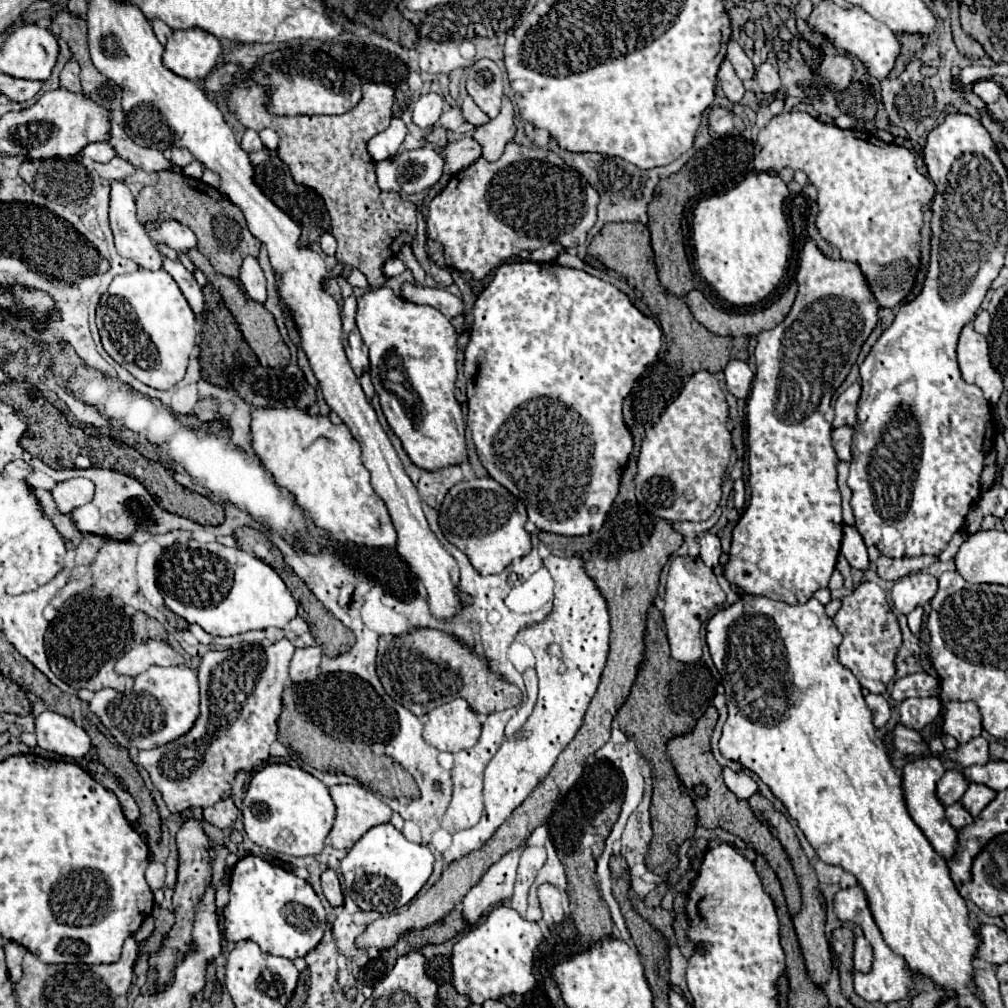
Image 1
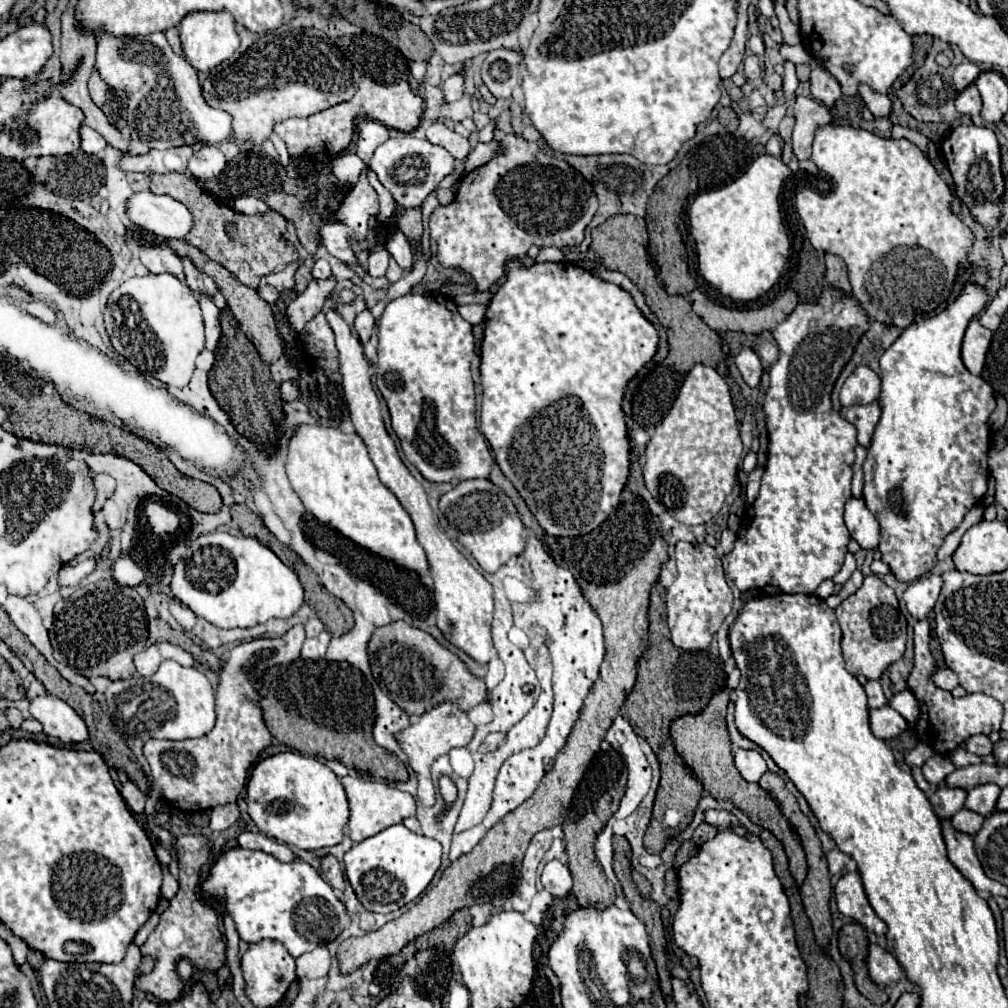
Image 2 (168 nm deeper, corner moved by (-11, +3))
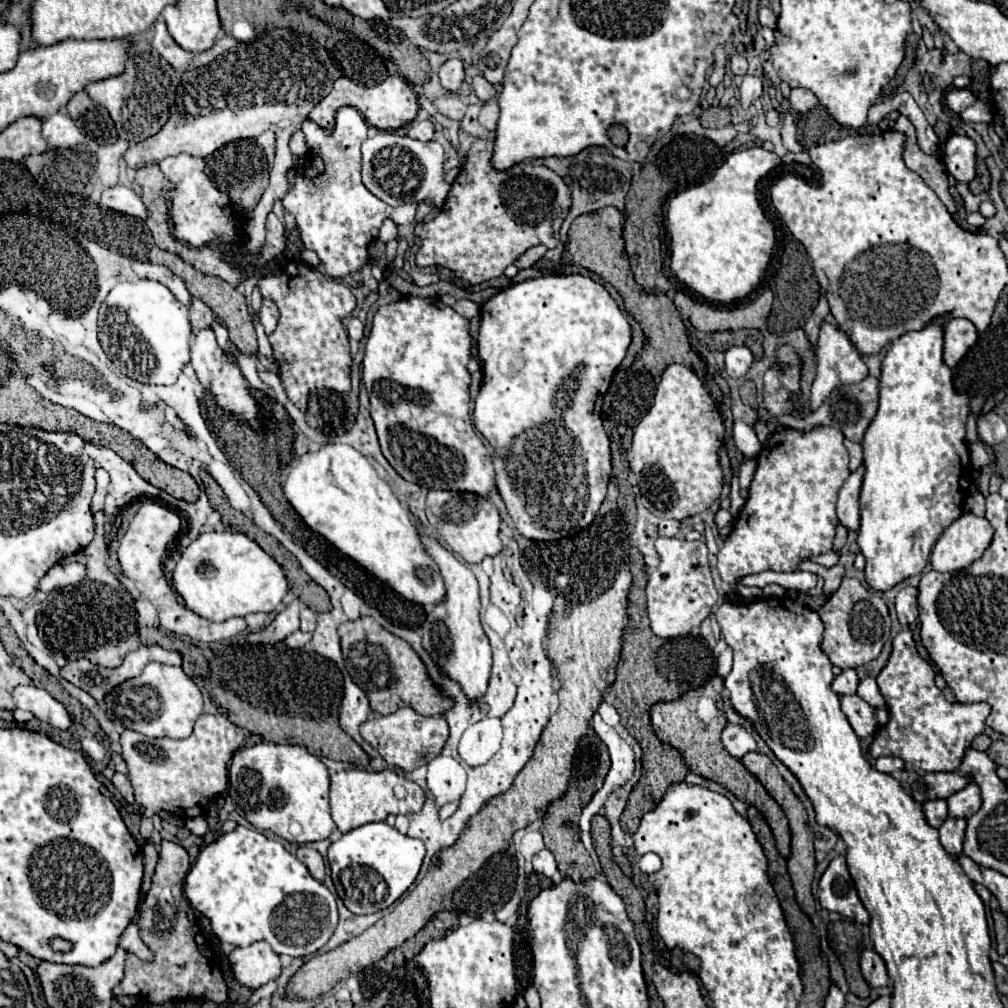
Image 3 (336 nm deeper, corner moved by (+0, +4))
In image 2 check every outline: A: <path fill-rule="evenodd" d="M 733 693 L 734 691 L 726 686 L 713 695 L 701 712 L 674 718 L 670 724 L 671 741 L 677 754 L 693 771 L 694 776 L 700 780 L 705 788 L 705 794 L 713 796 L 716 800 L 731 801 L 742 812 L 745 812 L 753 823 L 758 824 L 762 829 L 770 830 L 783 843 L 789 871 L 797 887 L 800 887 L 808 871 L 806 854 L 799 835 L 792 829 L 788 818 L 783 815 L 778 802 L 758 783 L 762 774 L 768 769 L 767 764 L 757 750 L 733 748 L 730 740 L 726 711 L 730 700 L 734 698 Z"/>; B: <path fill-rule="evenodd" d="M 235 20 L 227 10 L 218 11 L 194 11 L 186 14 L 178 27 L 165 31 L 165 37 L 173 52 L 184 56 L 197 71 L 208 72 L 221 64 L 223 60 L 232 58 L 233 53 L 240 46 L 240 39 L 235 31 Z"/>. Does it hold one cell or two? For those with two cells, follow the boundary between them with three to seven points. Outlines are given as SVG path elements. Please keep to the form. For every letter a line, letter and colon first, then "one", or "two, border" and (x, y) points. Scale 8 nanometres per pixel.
A: two, border (733, 748), (733, 764), (736, 769), (747, 780), (757, 783)
B: two, border (178, 27), (179, 41), (184, 55)

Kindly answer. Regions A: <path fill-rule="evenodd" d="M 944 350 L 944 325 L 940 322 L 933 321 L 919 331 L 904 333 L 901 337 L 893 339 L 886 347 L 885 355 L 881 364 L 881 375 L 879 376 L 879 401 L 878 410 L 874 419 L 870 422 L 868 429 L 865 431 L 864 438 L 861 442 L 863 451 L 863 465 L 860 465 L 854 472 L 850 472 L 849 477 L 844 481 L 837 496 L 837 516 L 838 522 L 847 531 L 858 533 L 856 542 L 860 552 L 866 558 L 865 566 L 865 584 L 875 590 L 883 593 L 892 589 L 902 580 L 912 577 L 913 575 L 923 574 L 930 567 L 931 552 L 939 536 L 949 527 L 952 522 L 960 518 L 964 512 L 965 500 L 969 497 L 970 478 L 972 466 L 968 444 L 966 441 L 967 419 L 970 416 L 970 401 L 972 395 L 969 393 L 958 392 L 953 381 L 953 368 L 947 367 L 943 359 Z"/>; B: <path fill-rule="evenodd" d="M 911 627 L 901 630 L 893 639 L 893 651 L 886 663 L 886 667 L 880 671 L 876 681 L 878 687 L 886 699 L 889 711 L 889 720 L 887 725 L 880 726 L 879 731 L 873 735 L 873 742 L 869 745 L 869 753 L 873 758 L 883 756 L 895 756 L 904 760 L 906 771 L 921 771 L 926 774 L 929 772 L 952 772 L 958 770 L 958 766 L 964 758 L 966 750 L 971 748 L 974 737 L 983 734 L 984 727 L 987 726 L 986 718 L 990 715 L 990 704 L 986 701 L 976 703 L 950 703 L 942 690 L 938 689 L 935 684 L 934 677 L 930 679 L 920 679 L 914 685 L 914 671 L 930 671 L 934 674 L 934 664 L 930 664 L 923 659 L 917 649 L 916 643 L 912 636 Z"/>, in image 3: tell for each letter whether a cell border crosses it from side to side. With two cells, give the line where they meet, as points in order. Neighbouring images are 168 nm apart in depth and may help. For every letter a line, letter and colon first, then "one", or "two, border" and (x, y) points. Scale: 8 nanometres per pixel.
A: two, border (863, 465), (864, 470), (858, 498), (860, 519), (857, 532)
B: one

